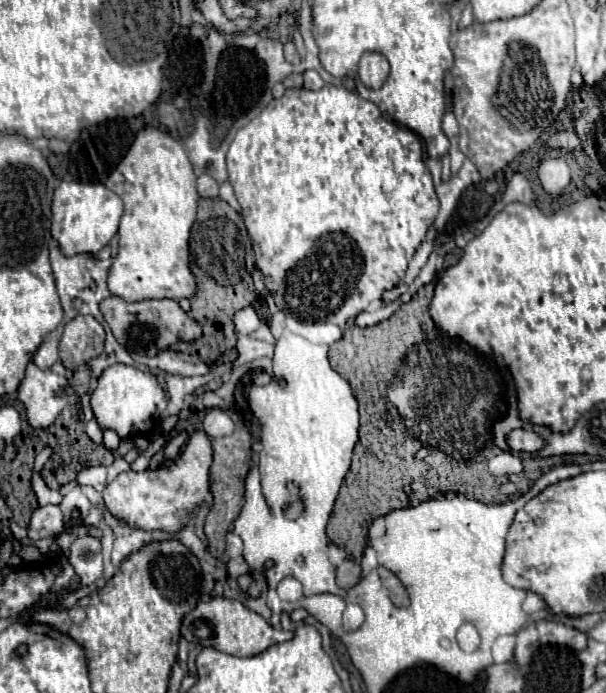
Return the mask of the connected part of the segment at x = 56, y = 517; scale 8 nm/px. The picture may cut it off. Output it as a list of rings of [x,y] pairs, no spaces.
[[[46,505],[38,507],[32,513],[30,527],[28,527],[28,537],[32,541],[42,539],[42,537],[56,537],[64,529],[64,515],[58,505]]]

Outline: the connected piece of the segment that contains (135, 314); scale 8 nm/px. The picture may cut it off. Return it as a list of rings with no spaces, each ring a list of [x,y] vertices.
[[[110,295],[100,303],[100,311],[110,325],[114,337],[124,343],[126,349],[140,355],[156,355],[162,349],[168,349],[176,341],[192,341],[202,335],[202,327],[192,321],[176,301],[172,299],[146,299],[128,303],[122,297]]]

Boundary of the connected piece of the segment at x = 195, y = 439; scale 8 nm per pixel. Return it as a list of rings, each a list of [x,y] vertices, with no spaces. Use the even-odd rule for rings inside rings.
[[[194,431],[182,451],[182,455],[170,466],[156,470],[148,469],[142,473],[126,471],[120,473],[106,489],[104,503],[106,509],[124,519],[130,527],[140,527],[144,531],[164,529],[168,533],[180,531],[188,517],[200,507],[208,495],[208,473],[212,465],[212,443],[204,431]]]

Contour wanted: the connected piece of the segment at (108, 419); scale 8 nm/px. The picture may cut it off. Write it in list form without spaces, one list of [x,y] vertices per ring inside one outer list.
[[[118,363],[98,377],[98,385],[92,393],[92,411],[100,429],[114,429],[122,439],[150,437],[166,411],[166,393],[150,371]]]

